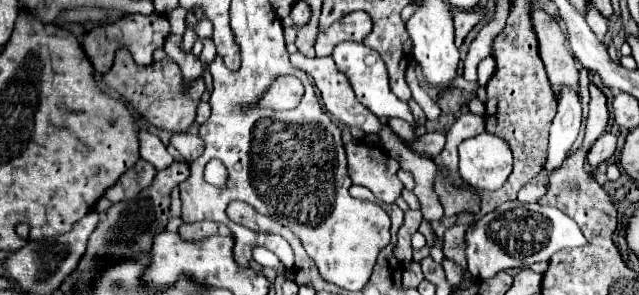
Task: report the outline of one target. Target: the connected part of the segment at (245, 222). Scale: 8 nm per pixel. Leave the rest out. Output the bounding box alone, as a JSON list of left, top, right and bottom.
[226,200,306,256]

